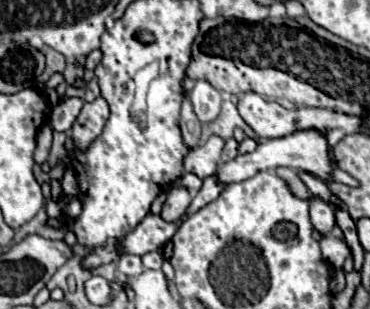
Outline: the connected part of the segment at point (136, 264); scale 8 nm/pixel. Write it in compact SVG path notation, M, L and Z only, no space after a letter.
M126 254L124 258L118 260L118 270L120 270L122 274L126 274L126 276L136 276L136 274L140 274L140 272L144 270L144 266L142 266L140 256Z

